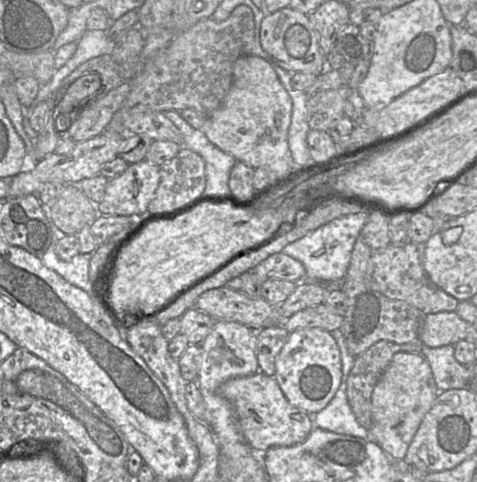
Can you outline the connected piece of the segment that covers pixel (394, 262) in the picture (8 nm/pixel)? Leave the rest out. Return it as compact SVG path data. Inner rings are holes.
M407 241L398 246L390 243L372 254L372 277L377 289L386 297L402 300L416 307L423 315L441 311L454 312L459 301L438 287L424 269L425 243Z

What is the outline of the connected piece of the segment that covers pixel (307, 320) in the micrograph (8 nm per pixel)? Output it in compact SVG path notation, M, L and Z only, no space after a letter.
M322 303L295 313L283 322L283 326L289 333L304 328L321 328L332 332L340 329L343 318L342 315Z

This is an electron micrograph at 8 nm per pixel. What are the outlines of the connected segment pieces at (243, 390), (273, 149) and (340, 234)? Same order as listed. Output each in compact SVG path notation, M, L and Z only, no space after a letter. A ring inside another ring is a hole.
M260 371L251 376L229 379L217 392L234 407L242 435L254 449L267 451L271 447L294 446L303 442L314 428L308 413L287 401L275 378Z
M259 56L239 57L233 67L232 85L221 105L208 117L202 132L211 143L254 169L268 168L276 178L295 169L288 145L292 100L275 70Z
M368 212L351 213L336 218L301 239L288 244L282 253L300 261L306 270L308 281L322 284L337 284L346 276L355 241L366 223Z

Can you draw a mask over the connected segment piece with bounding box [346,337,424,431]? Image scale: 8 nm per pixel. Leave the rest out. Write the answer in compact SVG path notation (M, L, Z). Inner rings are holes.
M419 337L406 344L380 340L355 358L354 366L348 375L346 394L358 423L366 430L369 431L372 426L373 390L393 356L399 352L421 354L423 345Z

